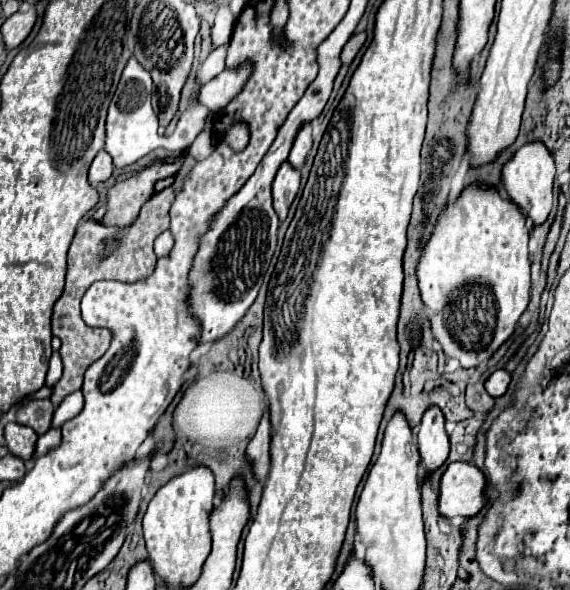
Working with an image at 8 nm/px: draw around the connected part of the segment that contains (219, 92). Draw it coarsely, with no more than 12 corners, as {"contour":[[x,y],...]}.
{"contour":[[250,67],[222,71],[198,101],[218,111],[244,87]]}

